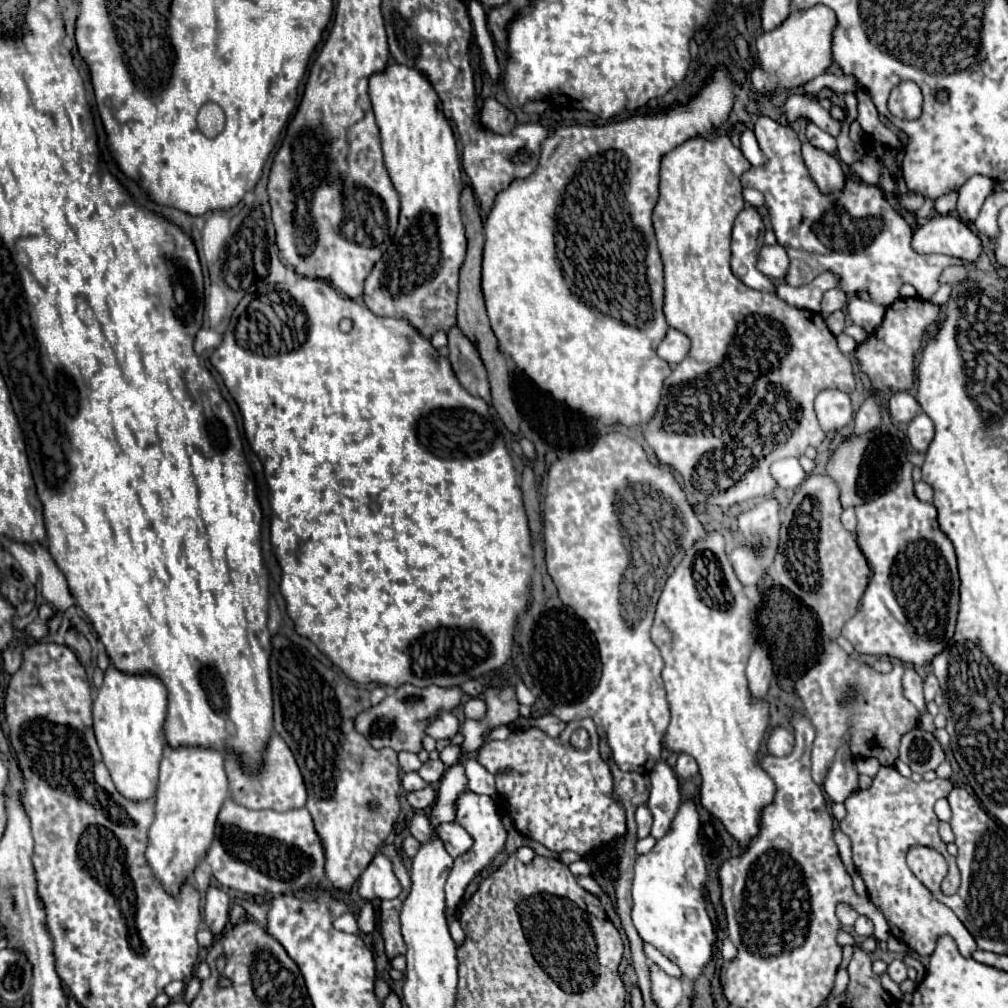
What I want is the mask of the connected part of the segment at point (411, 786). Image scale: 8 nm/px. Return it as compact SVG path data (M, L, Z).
M403 773L401 775L401 785L403 785L405 791L417 791L417 789L427 787L427 783L417 773Z

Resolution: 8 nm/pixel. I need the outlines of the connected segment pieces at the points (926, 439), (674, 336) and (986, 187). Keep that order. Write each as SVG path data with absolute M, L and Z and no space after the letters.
M919 413L907 427L907 437L909 437L909 443L915 451L921 451L925 453L931 439L933 439L933 421L925 415L925 413Z
M669 329L667 335L665 335L665 339L657 347L657 355L663 361L667 361L669 365L677 365L689 353L689 345L691 343L689 343L687 335L683 335L677 329Z
M973 175L971 179L967 179L967 183L963 183L963 187L959 189L959 201L957 201L957 213L963 221L973 223L983 201L987 199L987 195L991 195L995 181L985 177L985 175Z

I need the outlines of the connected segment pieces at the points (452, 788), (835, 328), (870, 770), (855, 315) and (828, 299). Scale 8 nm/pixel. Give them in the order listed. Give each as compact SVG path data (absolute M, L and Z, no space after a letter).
M459 761L451 767L447 767L443 779L439 781L437 795L433 809L429 811L431 827L437 829L441 823L453 823L455 821L455 807L461 793L467 791L467 775L465 775L465 763Z
M833 314L828 321L829 330L835 335L839 335L845 328L845 314Z
M859 759L857 761L857 771L863 775L869 775L869 777L875 777L879 767L881 767L881 763L877 759Z
M851 297L849 305L847 305L847 313L855 325L863 327L871 335L883 323L885 307L873 303L873 301L863 301L861 297Z
M829 289L829 291L825 291L825 295L823 295L821 311L827 313L827 315L831 315L833 311L845 309L845 305L847 305L847 297L845 297L845 293L839 291L839 289Z

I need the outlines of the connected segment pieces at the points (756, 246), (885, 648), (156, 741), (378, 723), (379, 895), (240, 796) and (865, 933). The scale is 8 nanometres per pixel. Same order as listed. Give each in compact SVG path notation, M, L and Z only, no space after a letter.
M747 205L735 219L731 234L731 269L747 287L759 291L773 291L771 279L756 268L757 255L763 247L765 225L763 217L753 205Z
M907 463L903 467L903 479L899 481L899 485L889 491L887 495L881 495L879 499L873 499L871 503L863 503L859 507L855 507L855 513L857 513L857 543L863 551L863 555L867 557L867 561L871 563L871 569L873 569L873 575L871 575L871 581L863 593L863 599L861 599L861 607L859 607L859 613L849 619L843 627L843 633L851 643L853 647L859 651L859 653L867 653L867 655L889 655L889 657L897 657L901 661L907 661L907 663L915 663L915 665L923 665L927 663L933 655L941 653L943 647L947 645L947 641L953 637L953 631L955 631L955 619L957 619L957 609L959 609L959 575L957 575L957 555L955 555L955 547L953 543L949 541L949 537L939 529L939 523L937 523L937 509L933 503L923 503L917 499L915 491L913 491L913 477L911 477L911 471L913 471L913 465Z
M109 667L93 701L95 737L117 791L135 803L155 797L163 755L167 689L155 675L127 675Z
M401 685L397 687L393 693L389 693L377 707L371 707L363 713L357 715L355 719L355 727L359 733L363 733L369 743L375 749L383 749L383 747L391 747L395 751L411 751L411 753L419 753L421 751L421 739L425 735L425 727L429 725L429 721L433 721L435 717L441 715L441 709L451 711L453 707L457 707L461 703L463 691L461 687L425 687L419 689L415 685Z
M375 855L375 859L369 863L359 879L359 895L365 901L395 899L399 895L399 889L401 885L393 875L391 861L385 855Z
M273 733L269 745L267 745L267 753L265 753L265 765L257 775L249 775L245 773L235 755L227 755L225 757L225 771L229 777L229 789L231 789L231 797L249 807L249 809L273 809L273 811L289 811L289 809L297 809L297 807L305 807L307 803L307 789L301 777L301 771L295 763L295 757L291 755L291 749L287 747L287 743L283 743L283 739Z
M859 917L857 921L855 921L855 933L859 935L859 937L871 937L873 935L873 923L871 923L871 919L867 919L867 917Z

